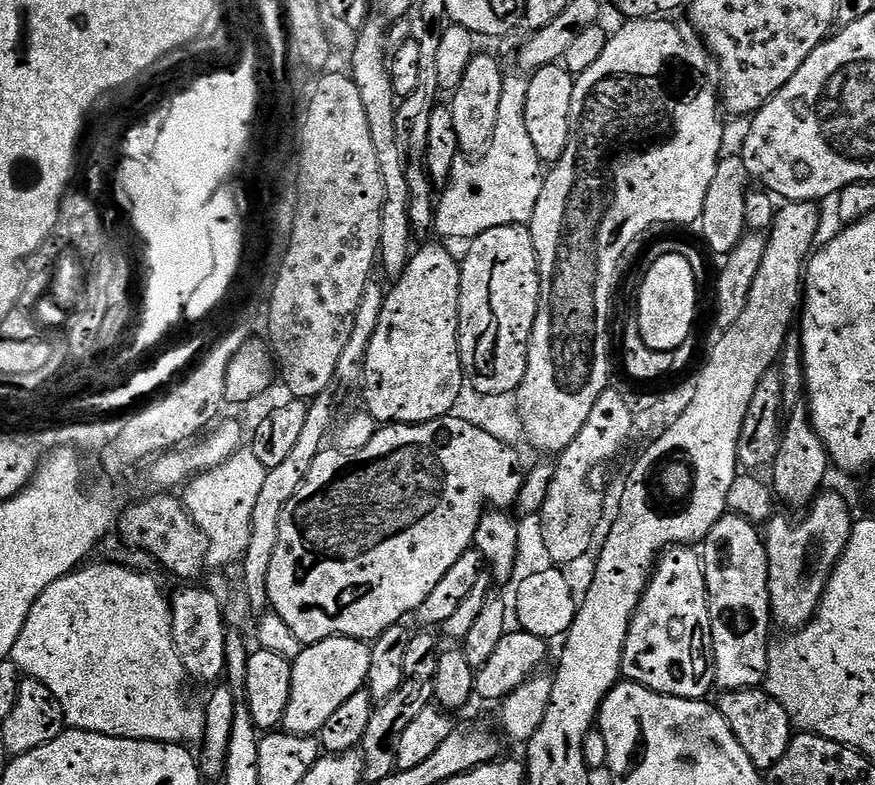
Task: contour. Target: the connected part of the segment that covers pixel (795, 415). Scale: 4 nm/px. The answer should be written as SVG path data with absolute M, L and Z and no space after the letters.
M801 402L787 413L786 419L783 421L778 454L770 465L771 491L774 493L775 499L779 503L781 500L786 507L807 509L812 501L821 495L822 489L825 487L825 485L823 486L824 479L828 476L828 468L830 469L830 461L826 446L814 430L812 414L808 411L807 403Z

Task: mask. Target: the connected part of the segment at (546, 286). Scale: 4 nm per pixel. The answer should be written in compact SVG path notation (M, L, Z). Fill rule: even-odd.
M668 18L655 20L629 20L621 23L617 32L613 31L606 42L606 50L598 57L598 62L590 66L583 74L575 77L574 98L570 102L570 134L568 145L558 163L551 165L545 175L542 194L538 206L534 206L531 230L534 238L534 250L540 263L540 305L536 315L536 325L532 331L532 342L528 346L528 365L518 389L522 426L529 442L540 454L559 454L578 438L578 430L594 410L594 402L610 386L608 380L608 315L612 312L612 295L616 292L616 275L620 272L620 259L624 251L655 224L692 224L699 221L702 214L702 202L706 202L706 190L710 190L710 181L714 170L720 164L724 148L724 124L720 121L722 98L718 93L718 76L714 71L714 61L707 49L689 33L684 34L678 25L671 24ZM672 92L680 92L680 100Z

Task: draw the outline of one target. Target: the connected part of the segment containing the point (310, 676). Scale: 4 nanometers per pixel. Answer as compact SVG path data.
M335 636L317 644L301 647L296 659L292 661L292 685L290 698L284 714L283 731L293 732L295 736L315 737L322 726L326 726L326 718L346 702L355 692L365 687L370 670L371 647L365 641L351 640L345 636Z

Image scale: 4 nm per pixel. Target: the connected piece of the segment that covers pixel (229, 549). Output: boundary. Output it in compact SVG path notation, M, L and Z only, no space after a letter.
M244 450L230 457L226 463L203 473L199 481L201 490L220 492L216 508L210 509L204 520L202 516L199 521L201 533L206 541L206 560L213 569L223 569L223 564L235 565L247 550L251 536L251 515L254 514L254 504L268 472L269 468L262 466L262 462L258 462L258 458L254 458L251 451Z

